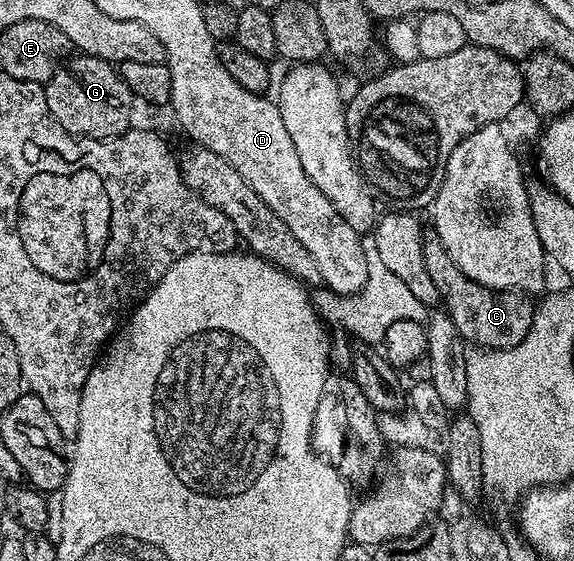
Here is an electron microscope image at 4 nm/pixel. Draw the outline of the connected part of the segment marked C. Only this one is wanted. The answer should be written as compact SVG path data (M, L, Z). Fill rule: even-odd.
M434 237L424 240L424 263L426 273L434 281L439 302L454 321L461 339L480 349L503 349L518 346L526 333L530 333L534 303L528 300L531 298L527 294L519 290L492 291L489 287L478 285L478 281L466 277L466 273L450 261L446 249L442 249Z

